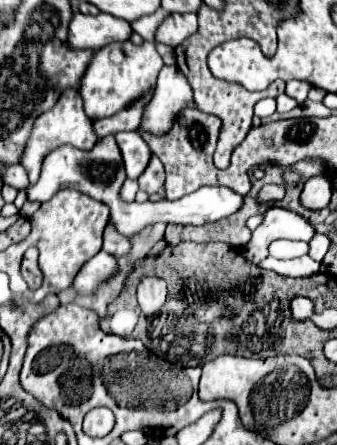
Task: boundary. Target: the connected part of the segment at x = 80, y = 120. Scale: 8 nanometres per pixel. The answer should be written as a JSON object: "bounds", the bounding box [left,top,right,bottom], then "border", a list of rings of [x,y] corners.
{"bounds":[21,87,97,183],"border":[[[71,87],[65,89],[65,91],[59,95],[57,103],[55,103],[49,111],[41,113],[41,115],[33,121],[31,137],[29,137],[29,141],[27,141],[27,145],[25,145],[25,149],[23,149],[23,155],[21,155],[21,165],[25,167],[25,171],[27,171],[27,175],[29,175],[29,183],[37,181],[43,159],[45,159],[53,149],[61,147],[61,145],[65,145],[65,143],[69,143],[69,145],[73,145],[73,147],[77,147],[77,149],[93,149],[93,145],[97,143],[97,135],[95,135],[95,131],[93,131],[93,121],[91,121],[91,119],[85,115],[85,111],[83,111],[81,95],[77,93],[77,89],[71,89]]]}

